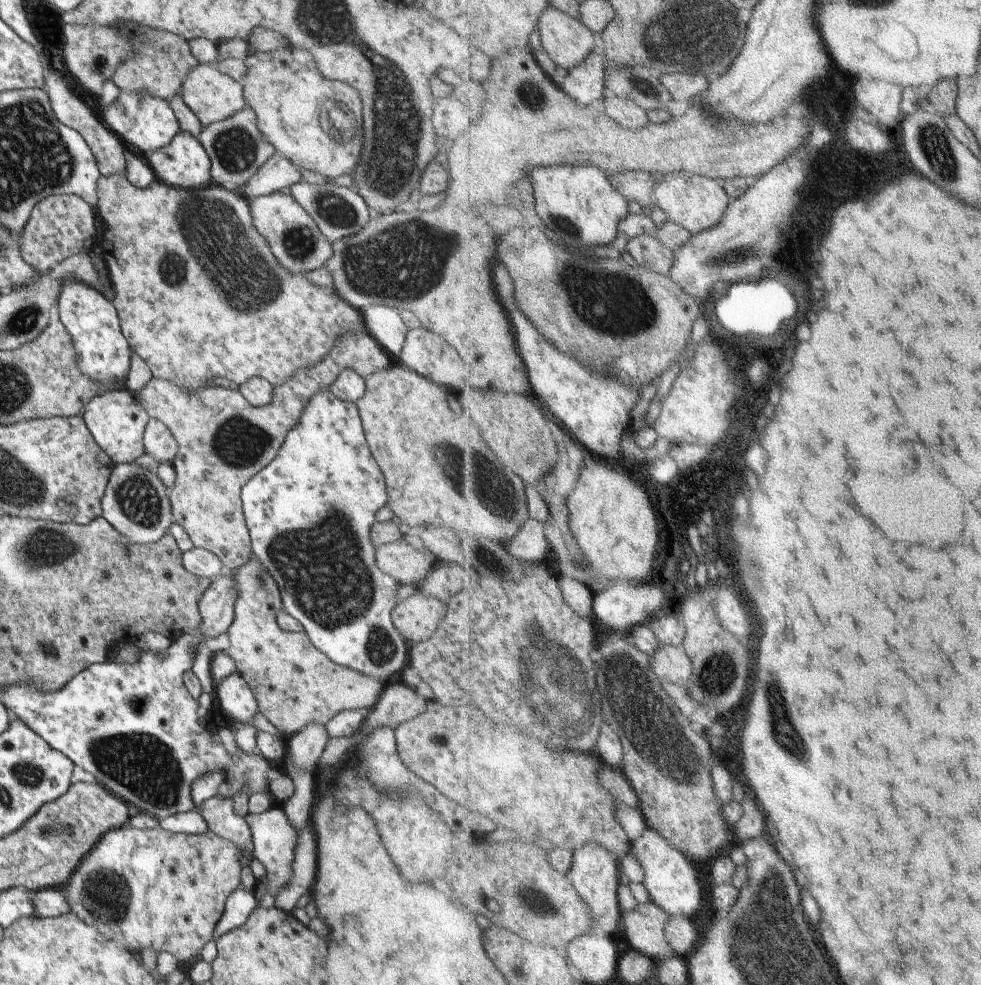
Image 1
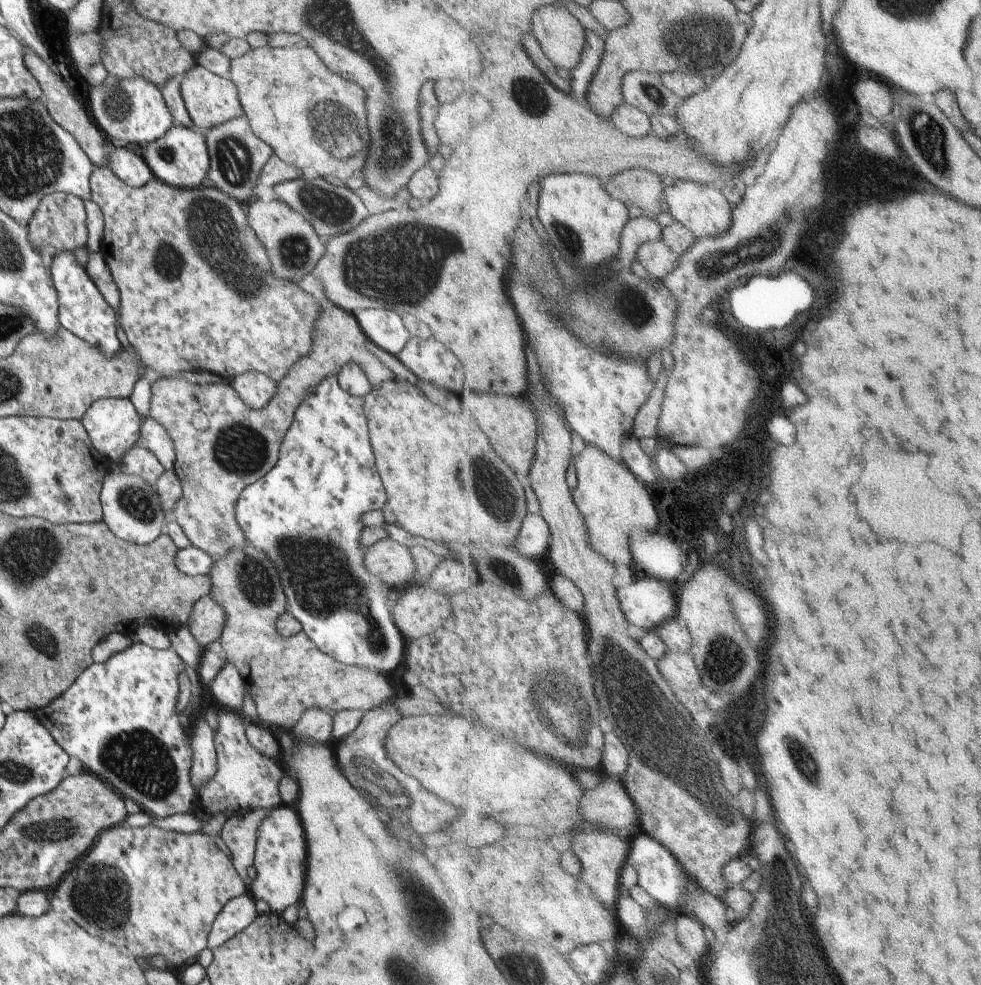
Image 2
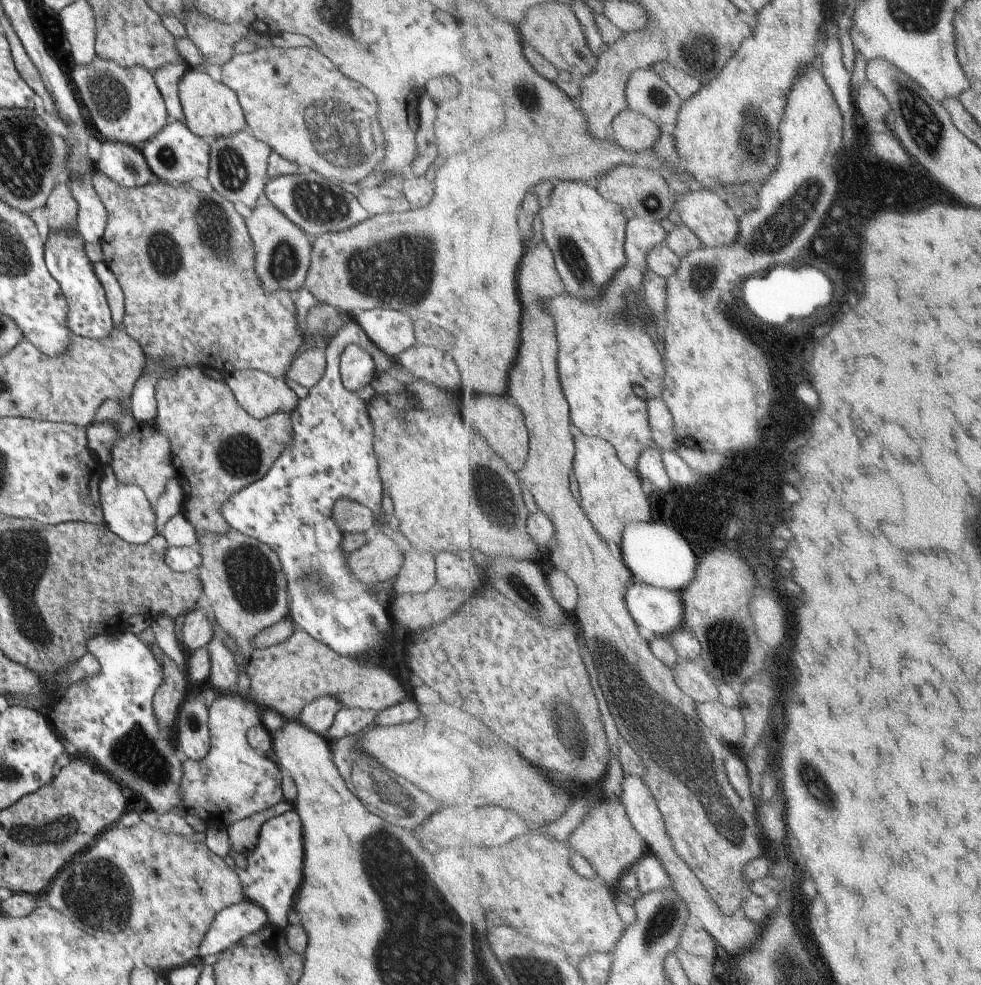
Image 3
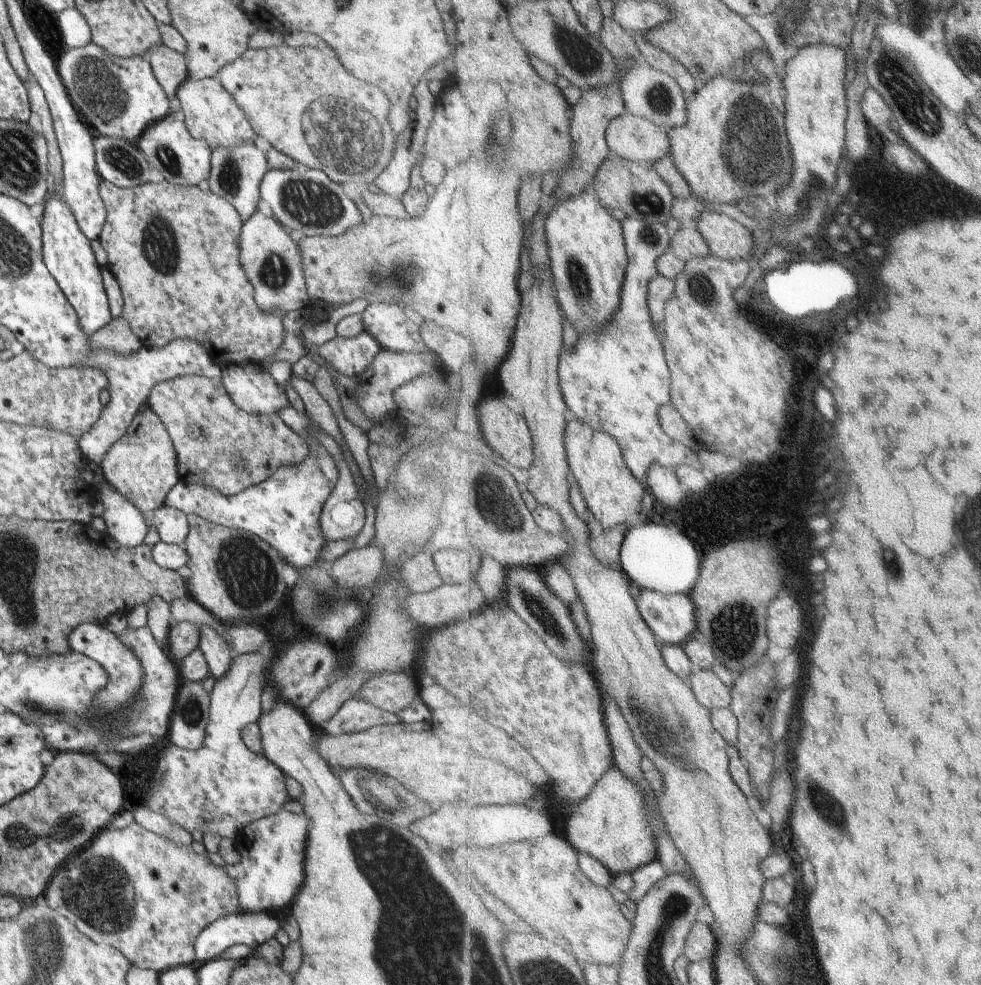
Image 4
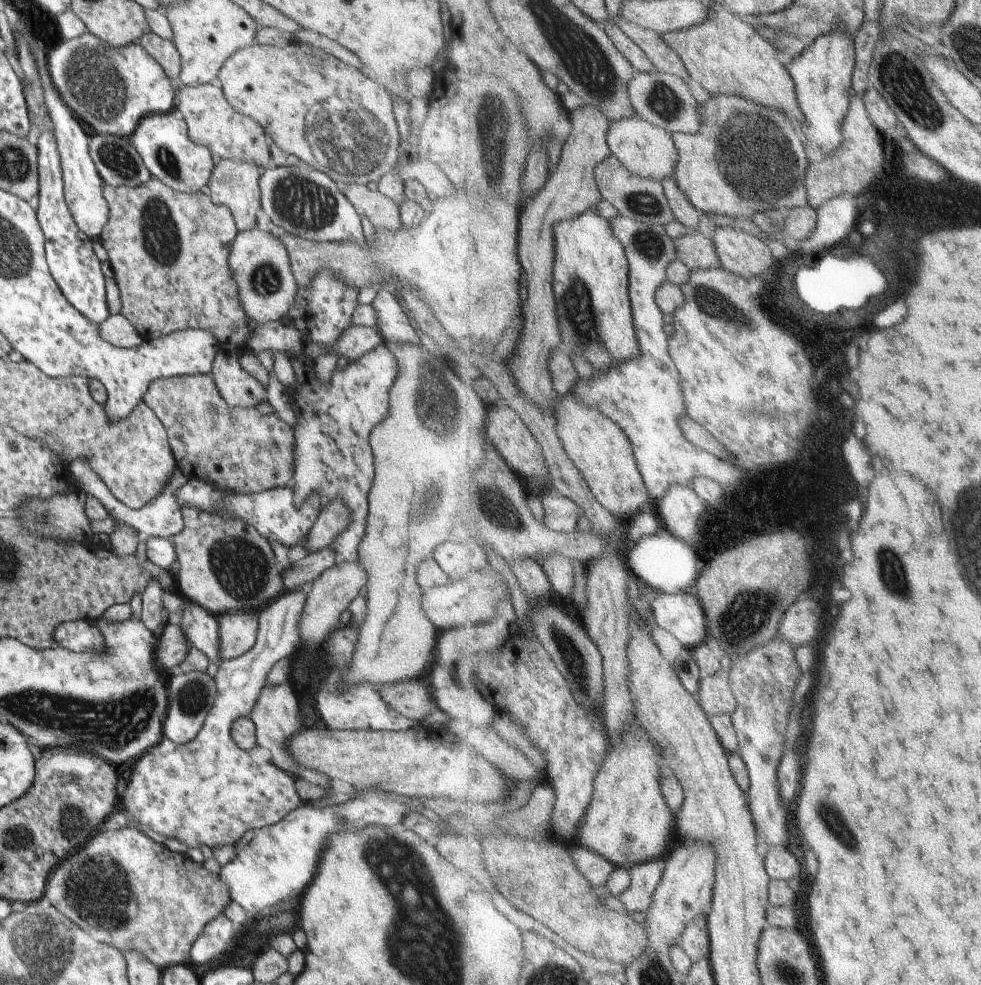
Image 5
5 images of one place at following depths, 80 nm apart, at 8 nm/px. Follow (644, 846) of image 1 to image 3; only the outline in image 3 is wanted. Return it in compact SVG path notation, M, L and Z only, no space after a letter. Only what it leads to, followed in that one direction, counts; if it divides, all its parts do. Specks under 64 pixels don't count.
M649 850L634 866L638 878L638 890L644 895L654 890L673 887L673 882L660 858Z

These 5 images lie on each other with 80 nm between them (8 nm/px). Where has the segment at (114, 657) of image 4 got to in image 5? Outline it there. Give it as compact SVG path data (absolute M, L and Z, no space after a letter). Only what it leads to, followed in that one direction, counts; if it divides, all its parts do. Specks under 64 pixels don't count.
M85 620L63 621L52 630L51 638L54 646L63 646L75 652L102 653L104 647L99 631Z

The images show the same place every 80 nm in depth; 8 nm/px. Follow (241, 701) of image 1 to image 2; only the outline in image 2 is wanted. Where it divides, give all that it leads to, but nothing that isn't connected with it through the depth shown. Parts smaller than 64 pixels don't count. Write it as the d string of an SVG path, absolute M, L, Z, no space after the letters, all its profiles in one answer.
M225 662L214 674L209 684L213 698L221 707L241 712L241 694L243 694L244 682L239 671L230 662Z

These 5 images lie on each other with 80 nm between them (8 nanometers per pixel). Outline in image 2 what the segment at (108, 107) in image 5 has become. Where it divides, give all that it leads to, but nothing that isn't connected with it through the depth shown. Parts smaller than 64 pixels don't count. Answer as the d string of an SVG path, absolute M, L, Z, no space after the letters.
M107 73L101 86L88 84L87 96L95 126L116 145L133 144L143 148L173 126L165 98L145 77L131 75L120 79Z

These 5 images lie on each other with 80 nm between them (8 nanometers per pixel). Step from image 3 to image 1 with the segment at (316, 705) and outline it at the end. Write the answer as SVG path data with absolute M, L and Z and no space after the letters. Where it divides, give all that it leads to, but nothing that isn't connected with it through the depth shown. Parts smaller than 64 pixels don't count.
M312 722L302 726L302 729L291 735L287 745L293 764L313 774L328 739L322 724Z

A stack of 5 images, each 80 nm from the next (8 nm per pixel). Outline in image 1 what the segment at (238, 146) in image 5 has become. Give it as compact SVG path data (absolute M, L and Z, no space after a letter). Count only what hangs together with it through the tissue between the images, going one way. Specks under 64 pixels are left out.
M196 63L188 71L180 84L179 93L202 127L229 118L232 114L245 108L239 82L219 72L214 65L208 63Z

